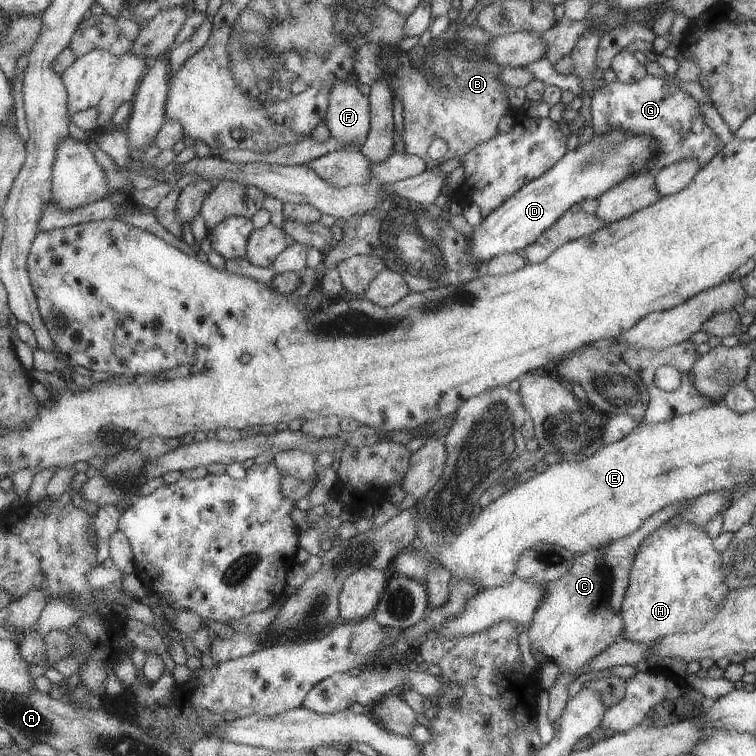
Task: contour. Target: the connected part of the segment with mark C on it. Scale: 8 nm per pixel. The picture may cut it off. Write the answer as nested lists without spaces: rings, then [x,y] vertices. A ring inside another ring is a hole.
[[[603,548],[573,555],[573,564],[561,578],[545,584],[547,594],[532,616],[527,628],[531,650],[541,651],[558,666],[554,683],[548,691],[547,720],[555,725],[568,702],[567,686],[595,655],[611,646],[623,632],[623,620],[609,606],[610,576],[602,559]]]

